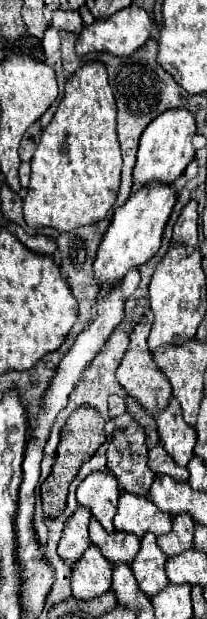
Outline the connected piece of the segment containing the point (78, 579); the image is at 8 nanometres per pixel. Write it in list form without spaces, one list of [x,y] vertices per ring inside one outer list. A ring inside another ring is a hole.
[[[89,546],[81,560],[73,566],[73,596],[79,600],[91,600],[95,596],[101,596],[111,588],[111,574],[113,564],[101,556],[99,548]]]

